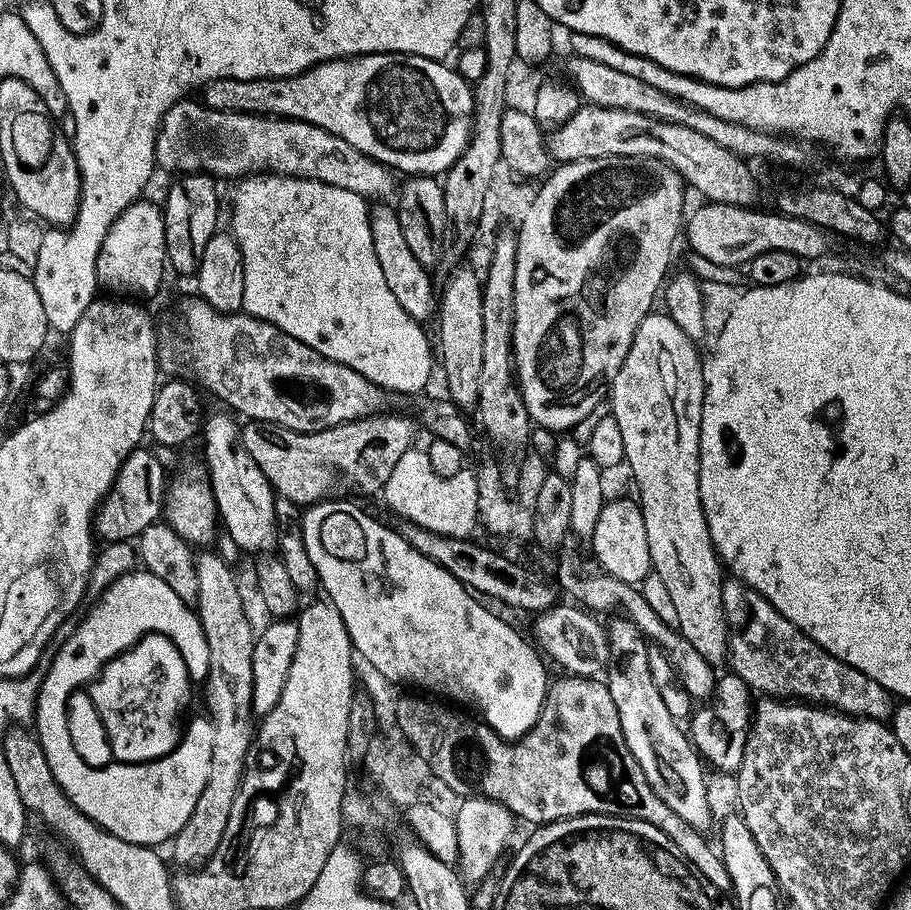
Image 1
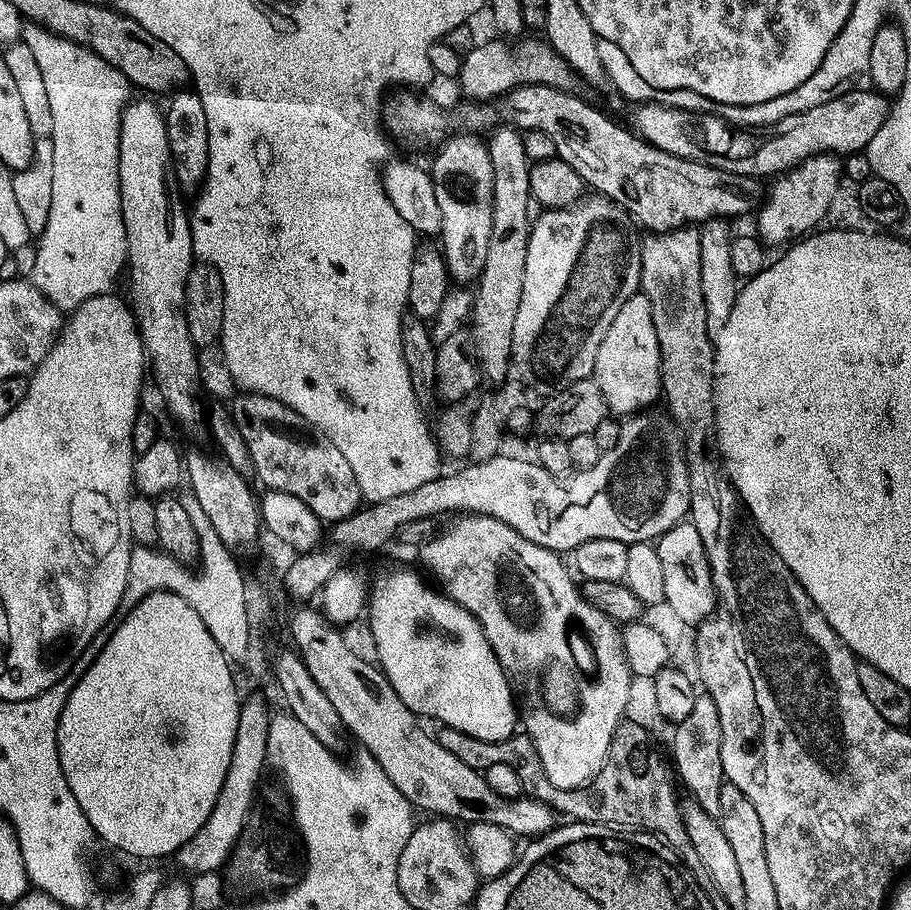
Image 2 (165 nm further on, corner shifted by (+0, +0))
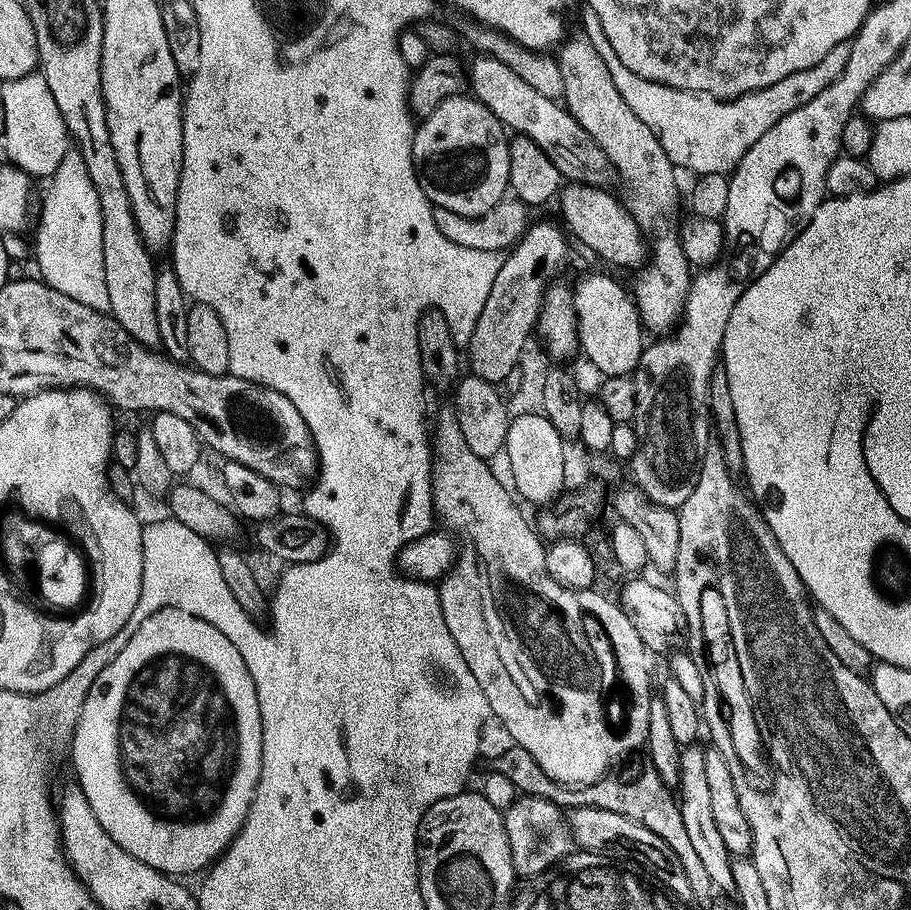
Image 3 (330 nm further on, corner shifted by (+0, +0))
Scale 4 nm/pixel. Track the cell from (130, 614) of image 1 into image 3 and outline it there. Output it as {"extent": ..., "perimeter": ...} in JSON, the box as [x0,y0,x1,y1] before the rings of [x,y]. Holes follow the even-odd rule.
{"extent":[70,608,262,878],"perimeter":[[[163,608],[150,614],[146,622],[130,634],[130,642],[118,650],[114,662],[94,678],[94,686],[90,686],[90,694],[86,694],[86,702],[82,702],[82,710],[76,719],[76,729],[70,733],[71,740],[72,768],[80,779],[80,793],[90,804],[90,810],[94,812],[94,818],[98,818],[102,830],[106,830],[122,850],[138,858],[138,862],[166,876],[185,878],[191,872],[203,873],[228,849],[229,842],[238,834],[258,786],[262,764],[262,720],[258,714],[254,678],[250,678],[250,670],[246,670],[246,662],[242,662],[242,654],[238,654],[234,642],[230,642],[222,630],[210,626],[210,622],[202,622],[202,618],[194,618],[194,614],[186,614],[186,610]]]}

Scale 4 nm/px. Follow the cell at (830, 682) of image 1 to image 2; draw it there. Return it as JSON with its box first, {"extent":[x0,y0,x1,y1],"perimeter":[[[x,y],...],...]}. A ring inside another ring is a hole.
{"extent":[655,522,716,625],"perimeter":[[[691,522],[675,524],[655,541],[658,562],[662,562],[664,604],[684,624],[699,625],[716,611],[716,588],[712,584],[712,567],[702,546],[702,538]]]}

